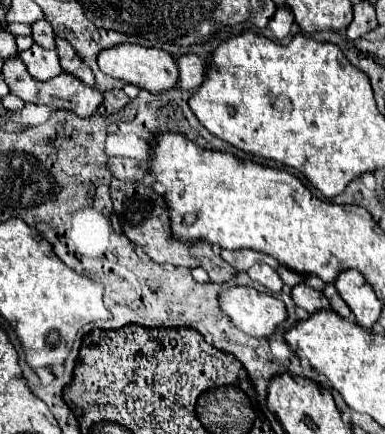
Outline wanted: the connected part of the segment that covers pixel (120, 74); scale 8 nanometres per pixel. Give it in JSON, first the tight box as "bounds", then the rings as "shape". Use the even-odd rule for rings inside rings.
{"bounds":[98,45,178,93],"shape":[[[118,45],[112,49],[106,49],[98,55],[98,65],[100,69],[116,79],[122,79],[124,83],[136,85],[140,89],[146,89],[150,93],[162,93],[168,91],[172,87],[176,87],[178,83],[178,65],[176,59],[162,51],[162,49],[150,49],[150,47],[142,47],[142,45]]]}

